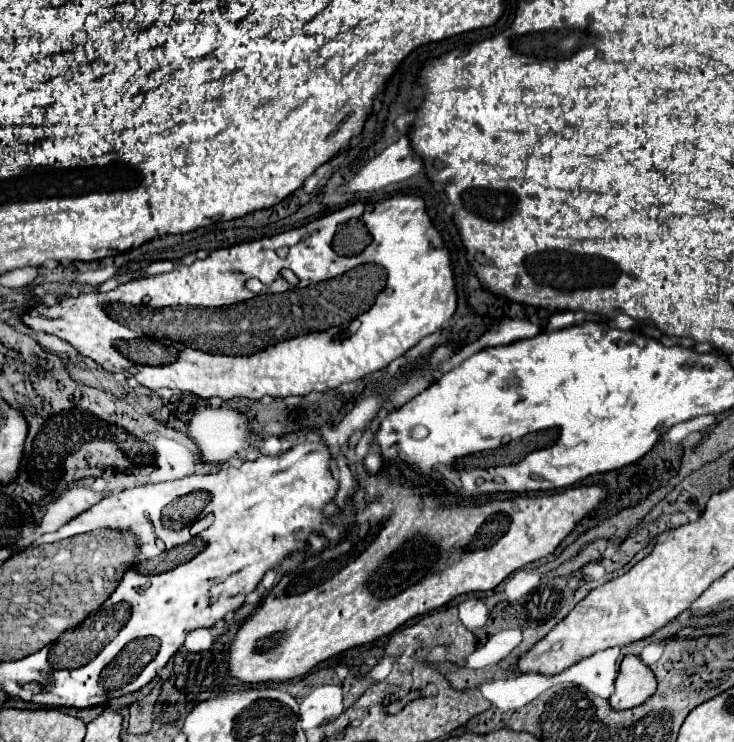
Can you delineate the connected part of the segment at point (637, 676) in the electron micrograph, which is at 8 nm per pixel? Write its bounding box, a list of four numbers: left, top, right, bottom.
[610,655,656,709]

